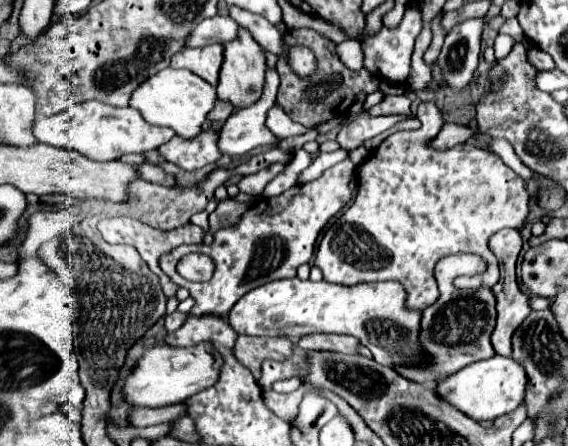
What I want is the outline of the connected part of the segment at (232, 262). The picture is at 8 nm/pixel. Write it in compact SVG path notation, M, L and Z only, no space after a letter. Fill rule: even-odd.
M347 158L333 168L327 168L317 180L307 184L297 184L283 192L281 196L259 200L235 228L223 228L215 234L215 242L211 246L179 246L179 250L171 250L161 258L163 272L179 286L187 288L195 298L195 306L191 314L227 314L233 304L247 294L249 290L267 284L271 280L291 278L295 276L297 266L309 262L313 256L315 240L321 228L335 216L349 200L351 190L349 182L355 178L355 164ZM199 252L209 254L215 264L213 278L209 282L189 282L177 274L177 262L181 256Z

